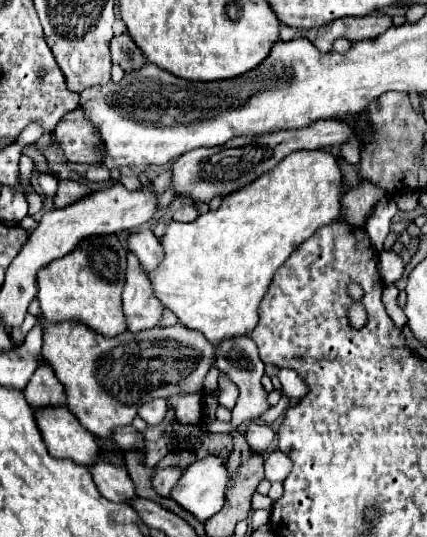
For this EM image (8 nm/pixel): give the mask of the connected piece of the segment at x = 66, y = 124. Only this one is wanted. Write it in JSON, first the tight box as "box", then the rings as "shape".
{"box":[53,108,101,164],"shape":[[[81,108],[63,116],[63,120],[57,124],[53,134],[61,142],[63,150],[71,152],[71,160],[99,164],[101,152],[95,150],[95,146],[99,146],[99,134],[85,118]]]}

